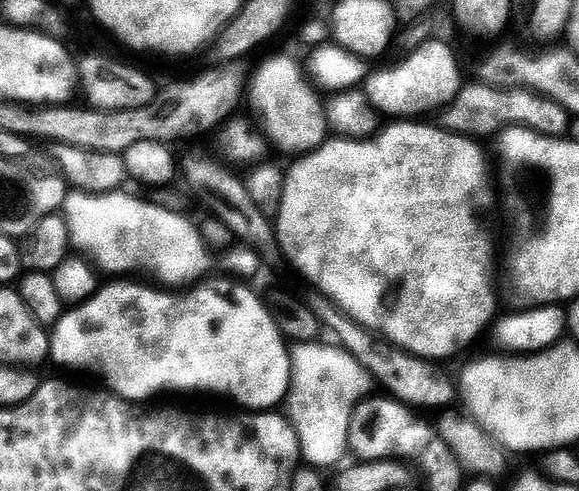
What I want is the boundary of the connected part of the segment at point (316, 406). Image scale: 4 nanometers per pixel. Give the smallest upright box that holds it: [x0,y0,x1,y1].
[283,342,375,470]

